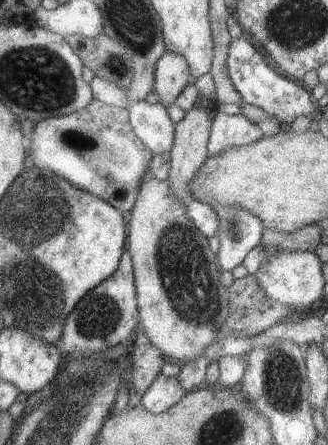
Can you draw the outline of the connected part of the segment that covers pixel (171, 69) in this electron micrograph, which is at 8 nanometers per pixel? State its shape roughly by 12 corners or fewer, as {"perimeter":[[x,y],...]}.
{"perimeter":[[165,52],[155,95],[167,110],[190,79],[185,58]]}

